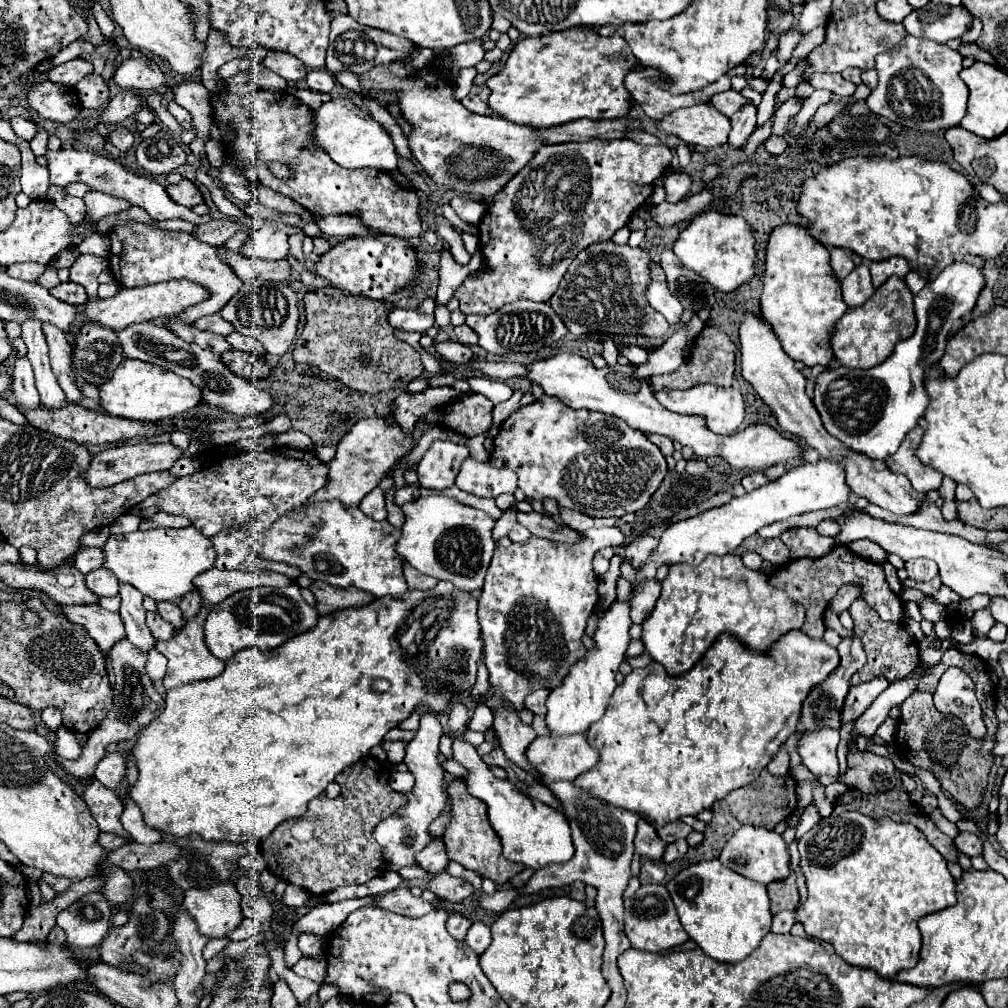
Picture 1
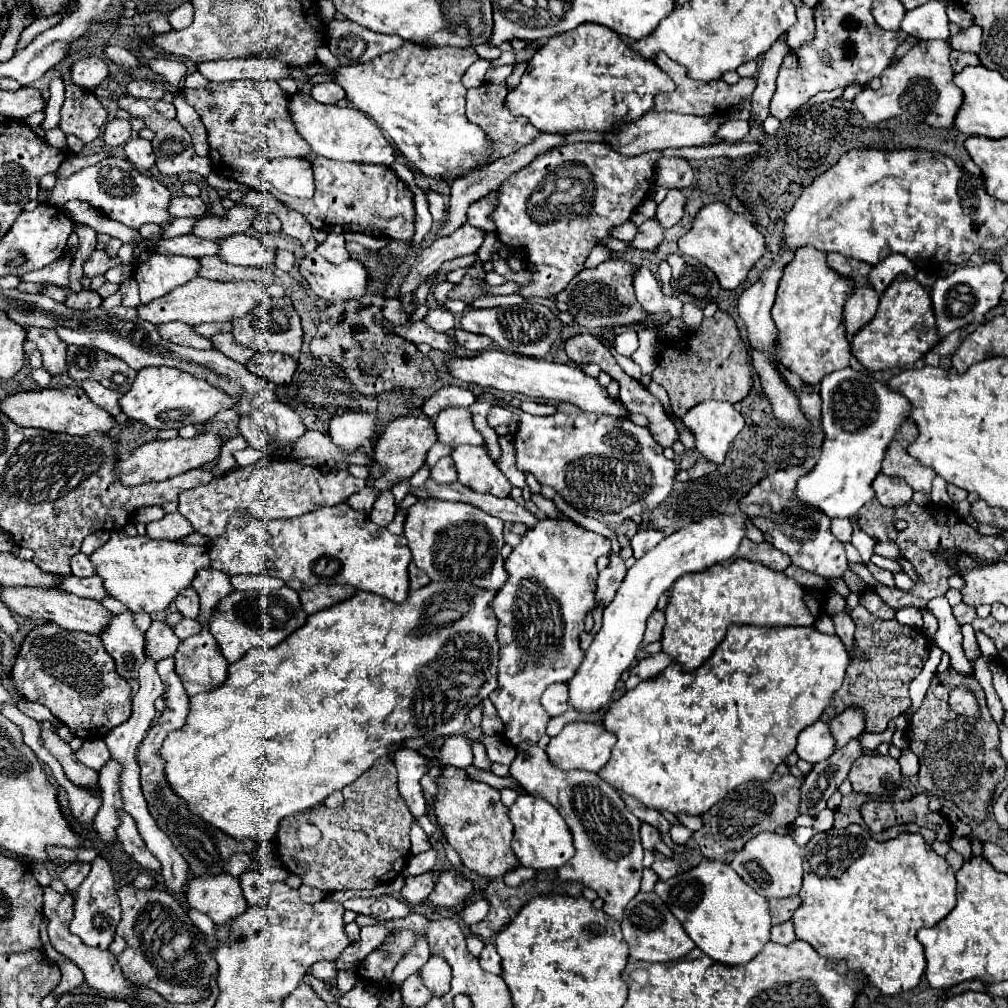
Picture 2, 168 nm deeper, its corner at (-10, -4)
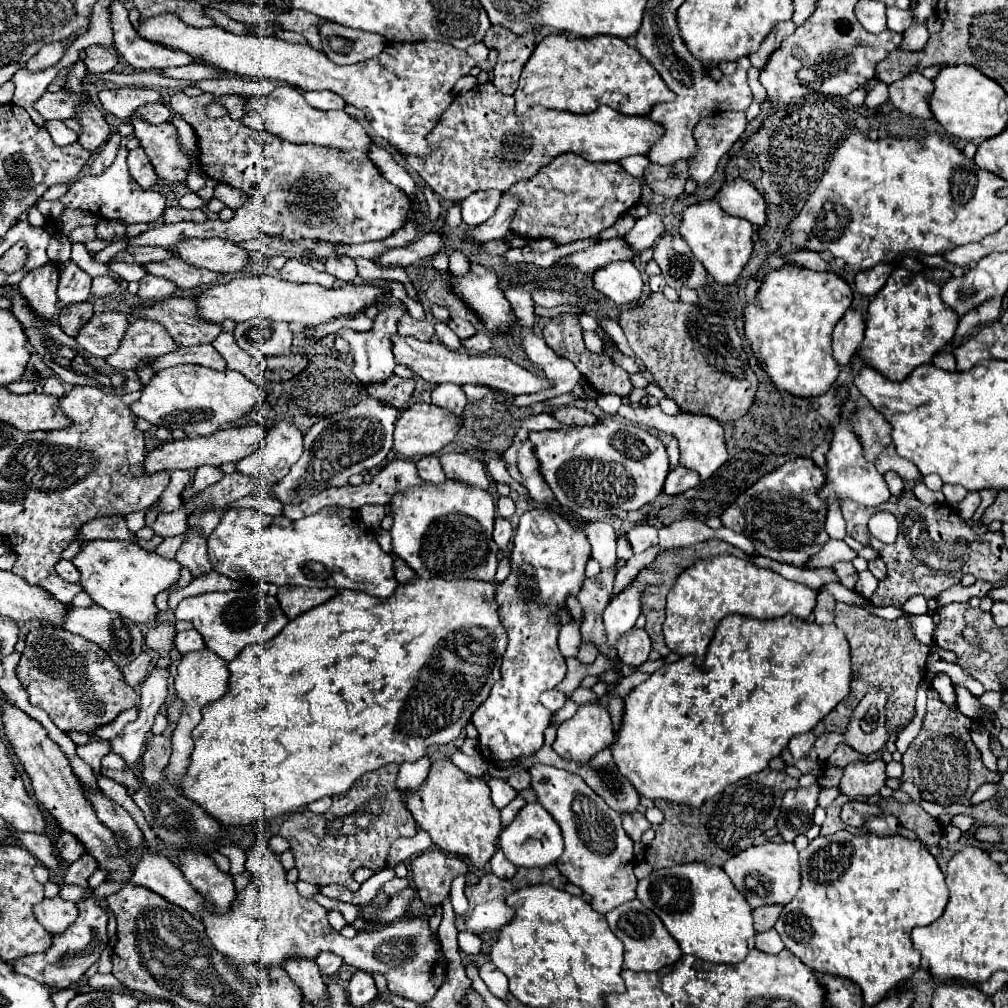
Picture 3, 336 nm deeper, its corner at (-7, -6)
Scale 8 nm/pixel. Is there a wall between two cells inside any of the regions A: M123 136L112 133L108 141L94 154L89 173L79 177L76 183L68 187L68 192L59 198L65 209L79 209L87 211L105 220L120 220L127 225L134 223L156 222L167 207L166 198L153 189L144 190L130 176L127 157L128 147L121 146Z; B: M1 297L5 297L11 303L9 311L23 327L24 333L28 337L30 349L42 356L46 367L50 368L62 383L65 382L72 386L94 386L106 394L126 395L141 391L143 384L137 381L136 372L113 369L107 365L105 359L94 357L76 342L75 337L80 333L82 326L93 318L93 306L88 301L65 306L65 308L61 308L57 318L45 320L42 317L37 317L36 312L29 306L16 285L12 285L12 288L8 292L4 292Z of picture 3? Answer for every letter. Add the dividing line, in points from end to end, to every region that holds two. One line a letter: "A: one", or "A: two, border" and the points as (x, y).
A: two, border (120, 145), (117, 148), (113, 162), (101, 174), (98, 176), (89, 174)
B: two, border (58, 317), (60, 328), (74, 339)

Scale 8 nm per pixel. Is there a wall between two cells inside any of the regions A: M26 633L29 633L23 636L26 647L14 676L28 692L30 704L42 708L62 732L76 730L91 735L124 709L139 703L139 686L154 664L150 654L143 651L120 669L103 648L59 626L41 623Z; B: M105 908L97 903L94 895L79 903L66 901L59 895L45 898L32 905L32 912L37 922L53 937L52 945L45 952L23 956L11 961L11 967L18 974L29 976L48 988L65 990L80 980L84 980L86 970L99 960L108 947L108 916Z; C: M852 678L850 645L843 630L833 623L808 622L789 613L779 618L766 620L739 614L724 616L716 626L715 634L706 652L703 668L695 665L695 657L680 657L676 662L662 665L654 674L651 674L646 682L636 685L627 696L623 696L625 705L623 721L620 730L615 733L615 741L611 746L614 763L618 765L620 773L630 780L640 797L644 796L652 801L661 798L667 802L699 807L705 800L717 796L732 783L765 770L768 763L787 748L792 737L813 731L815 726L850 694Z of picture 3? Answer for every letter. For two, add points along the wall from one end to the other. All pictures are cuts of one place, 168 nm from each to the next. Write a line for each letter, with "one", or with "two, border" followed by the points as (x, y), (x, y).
A: two, border (121, 669), (123, 679), (137, 690)
B: two, border (77, 903), (78, 913), (75, 919), (61, 932), (55, 933), (52, 936)
C: one

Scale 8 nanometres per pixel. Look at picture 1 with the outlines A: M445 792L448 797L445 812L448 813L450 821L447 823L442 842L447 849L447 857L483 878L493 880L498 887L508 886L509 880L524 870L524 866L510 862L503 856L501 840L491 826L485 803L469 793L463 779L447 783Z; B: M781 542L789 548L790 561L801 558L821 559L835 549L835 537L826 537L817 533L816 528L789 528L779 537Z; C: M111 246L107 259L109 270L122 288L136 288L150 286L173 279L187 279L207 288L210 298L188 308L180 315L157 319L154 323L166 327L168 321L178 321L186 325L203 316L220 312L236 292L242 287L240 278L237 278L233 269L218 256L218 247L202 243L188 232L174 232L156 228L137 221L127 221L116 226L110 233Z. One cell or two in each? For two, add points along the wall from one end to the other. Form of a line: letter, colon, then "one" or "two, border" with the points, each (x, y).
A: one
B: one
C: one

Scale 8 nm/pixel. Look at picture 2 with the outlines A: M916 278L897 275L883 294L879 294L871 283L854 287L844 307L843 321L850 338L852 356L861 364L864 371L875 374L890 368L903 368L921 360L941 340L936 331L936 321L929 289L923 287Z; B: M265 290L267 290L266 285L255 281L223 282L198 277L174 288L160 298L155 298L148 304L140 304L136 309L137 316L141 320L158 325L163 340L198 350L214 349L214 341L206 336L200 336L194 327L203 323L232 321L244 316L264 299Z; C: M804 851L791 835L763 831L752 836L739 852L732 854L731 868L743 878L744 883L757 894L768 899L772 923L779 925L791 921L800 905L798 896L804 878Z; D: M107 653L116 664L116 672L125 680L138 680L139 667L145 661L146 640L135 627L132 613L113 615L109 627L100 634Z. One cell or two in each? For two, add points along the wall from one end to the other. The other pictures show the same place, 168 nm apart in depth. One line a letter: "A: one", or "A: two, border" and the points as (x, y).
A: two, border (880, 295), (874, 315), (850, 338)
B: two, border (158, 325), (167, 321), (182, 321), (194, 326)
C: two, border (797, 895), (771, 897), (768, 899)
D: one

